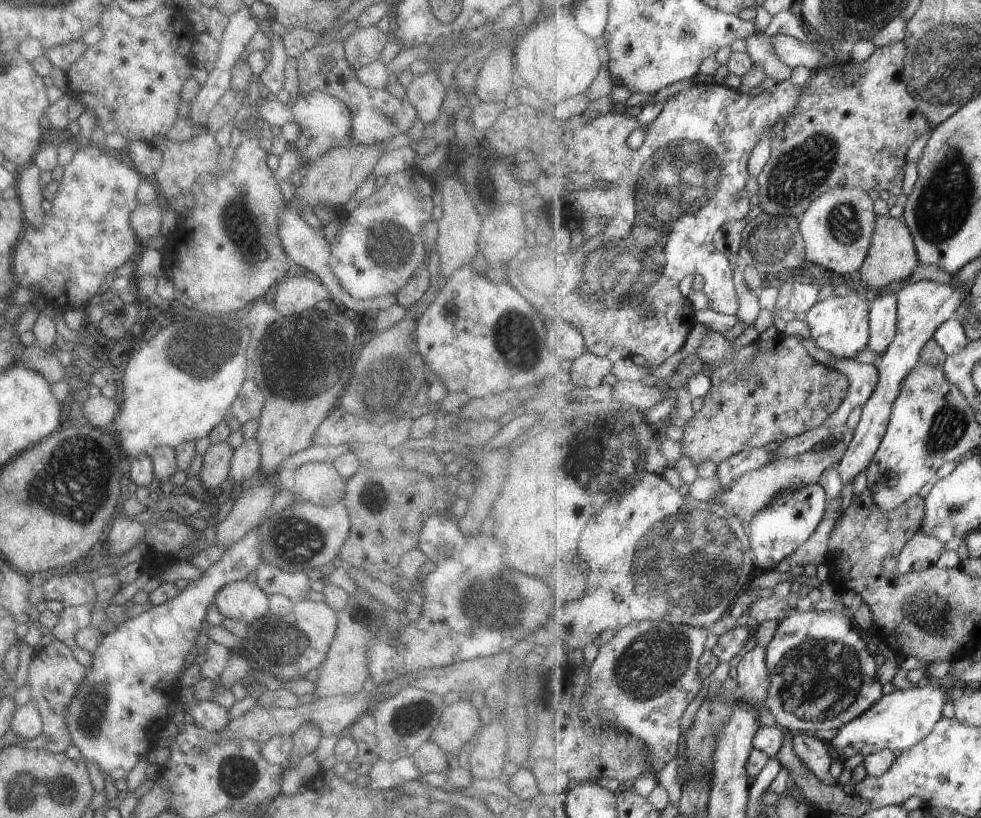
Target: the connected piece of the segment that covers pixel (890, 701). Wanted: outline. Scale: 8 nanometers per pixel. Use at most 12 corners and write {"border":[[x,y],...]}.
{"border":[[957,678],[883,696],[830,740],[833,759],[901,752],[943,719]]}

